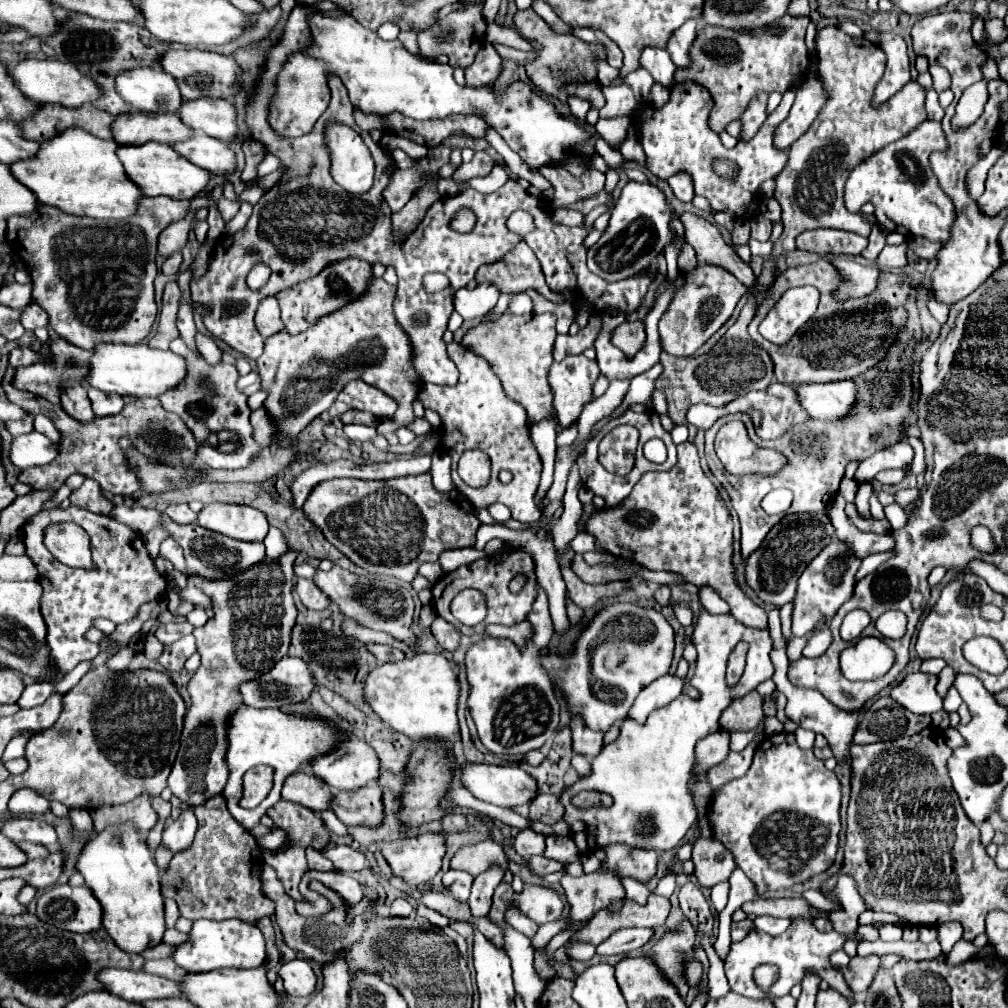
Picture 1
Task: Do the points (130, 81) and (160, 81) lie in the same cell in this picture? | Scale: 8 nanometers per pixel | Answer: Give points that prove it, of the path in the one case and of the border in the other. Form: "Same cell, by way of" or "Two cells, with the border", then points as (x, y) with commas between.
Same cell, by way of (145, 81)

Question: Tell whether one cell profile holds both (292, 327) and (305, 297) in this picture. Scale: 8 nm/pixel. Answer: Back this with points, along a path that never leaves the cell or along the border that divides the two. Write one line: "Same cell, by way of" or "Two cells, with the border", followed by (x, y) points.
Same cell, by way of (298, 311)

